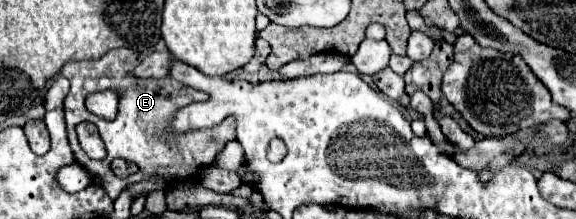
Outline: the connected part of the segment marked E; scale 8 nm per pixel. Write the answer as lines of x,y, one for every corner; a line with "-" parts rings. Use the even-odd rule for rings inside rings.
121,48
121,54
119,52
111,54
111,50
109,50
103,58
111,58
111,56
121,56
121,60
105,60
99,64
95,64
95,60
69,62
61,70
61,74
71,82
71,90
63,104
65,104
65,120
67,120
67,130
69,130
69,144
75,154
75,160
89,172
93,184
99,186
99,182
101,182
101,188
109,194
111,200
115,200
121,194
121,190
125,190
129,184
141,182
151,176
165,176
171,186
177,186
191,178
193,178
193,182
199,182
201,168
213,162
213,158
225,146
225,142
235,140
235,118
227,116
221,124
217,124
213,128
187,132
181,136
161,140
155,136
155,132
161,128
161,124
165,124
169,120
169,114
173,114
177,108
191,104
195,100
207,100
209,94
199,92
189,86
177,88
177,82
171,80
169,76
161,78
161,80
135,80
131,76
131,70
137,66
137,54
131,48
-
108,89
115,90
121,97
119,114
117,114
117,120
113,120
113,122
101,120
95,114
89,114
85,110
85,98
91,92
-
85,90
87,90
87,96
85,96
-
79,122
91,122
99,128
99,136
107,148
107,156
103,160
91,160
81,150
81,144
75,134
75,124
79,124
-
115,158
127,158
127,160
135,162
139,166
139,172
131,174
127,178
117,178
111,170
111,162

